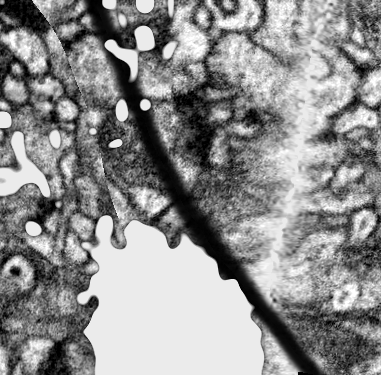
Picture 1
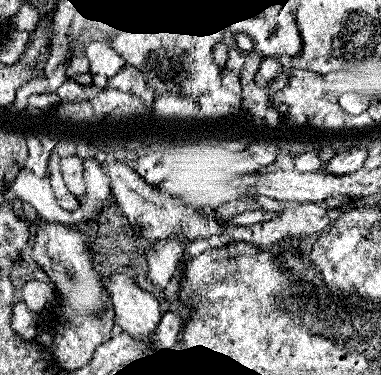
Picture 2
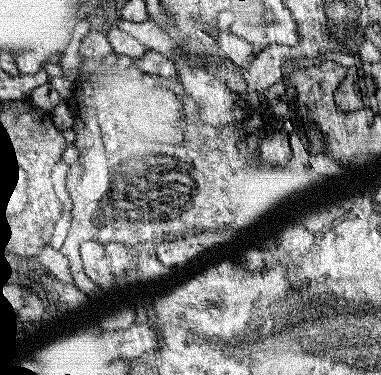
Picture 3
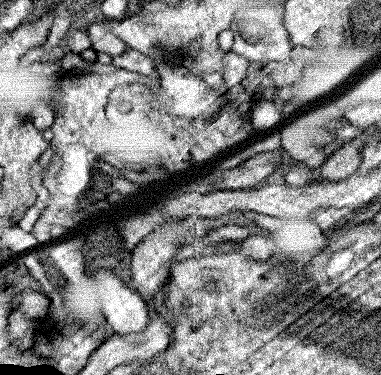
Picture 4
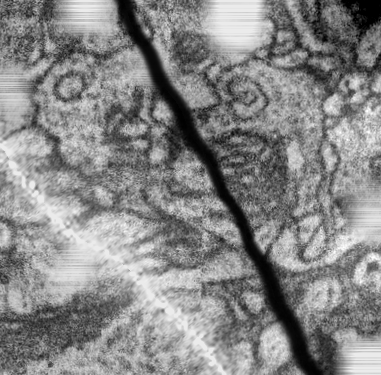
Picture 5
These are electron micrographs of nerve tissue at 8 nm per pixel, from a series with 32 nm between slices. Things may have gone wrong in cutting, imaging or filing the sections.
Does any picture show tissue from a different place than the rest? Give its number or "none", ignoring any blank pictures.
none

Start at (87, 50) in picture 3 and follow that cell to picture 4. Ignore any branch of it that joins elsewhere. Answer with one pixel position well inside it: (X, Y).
(76, 42)

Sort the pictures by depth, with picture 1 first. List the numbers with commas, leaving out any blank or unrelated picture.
1, 5, 2, 4, 3

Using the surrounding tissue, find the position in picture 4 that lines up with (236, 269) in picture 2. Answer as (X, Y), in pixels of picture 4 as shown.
(227, 280)

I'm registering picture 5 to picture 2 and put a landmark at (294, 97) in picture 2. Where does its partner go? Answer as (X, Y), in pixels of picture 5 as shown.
(125, 79)

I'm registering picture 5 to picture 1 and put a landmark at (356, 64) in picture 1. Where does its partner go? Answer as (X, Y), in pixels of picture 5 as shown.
(34, 84)

